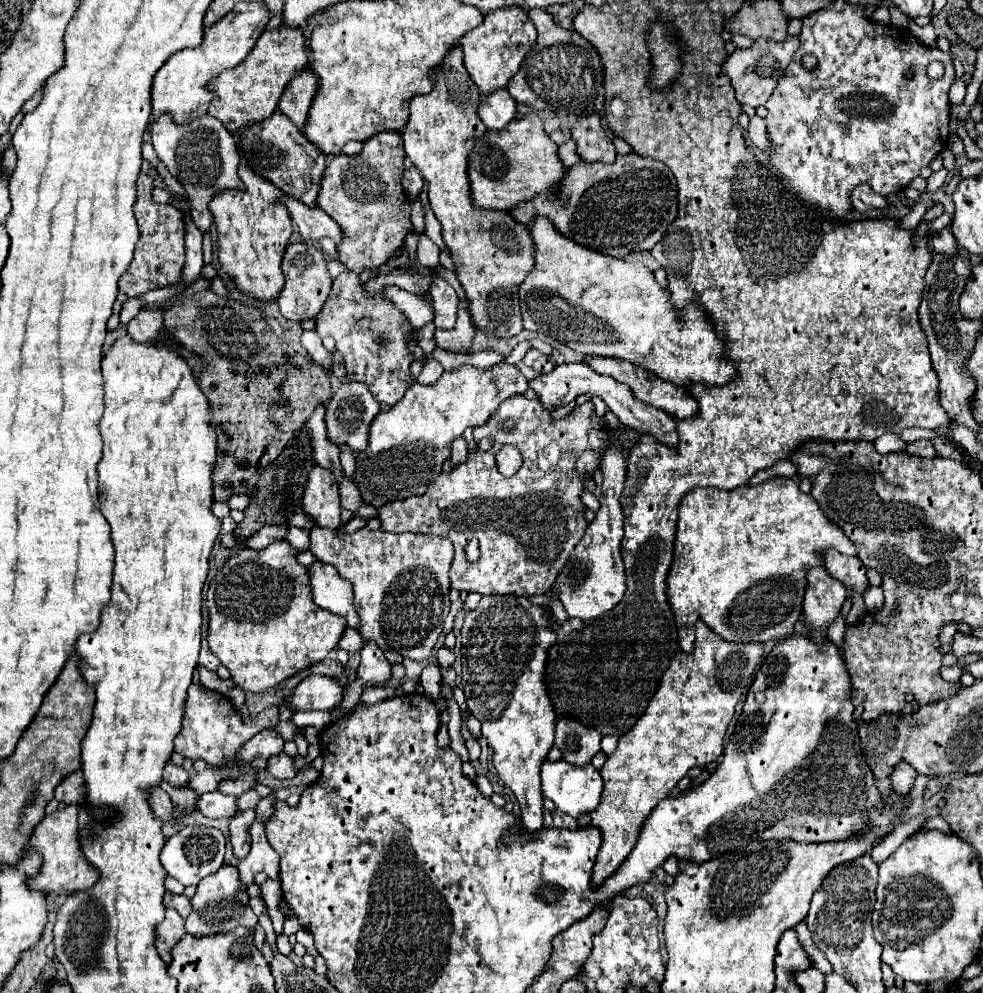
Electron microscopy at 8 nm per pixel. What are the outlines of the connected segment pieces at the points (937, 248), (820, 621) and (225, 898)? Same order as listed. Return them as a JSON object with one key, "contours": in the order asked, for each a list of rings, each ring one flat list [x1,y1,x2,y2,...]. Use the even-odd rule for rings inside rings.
{"contours":[[[944,228,944,230,932,234,932,248,934,248,934,252,944,254,944,256,956,256,958,246,956,246,956,240,954,240,950,228]],[[808,568,808,586,804,592,804,616,806,632,822,644,826,640,826,630,838,616,846,600,846,588,828,576,828,572,818,568]],[[224,866,220,868,220,872,200,880,198,890,190,902,194,910,186,918,186,930,194,936,206,936,206,934,210,936,216,932,228,932,238,926,248,926,254,930,254,926,258,924,258,916,252,912,248,904,246,886,240,882,240,872,234,866]]]}

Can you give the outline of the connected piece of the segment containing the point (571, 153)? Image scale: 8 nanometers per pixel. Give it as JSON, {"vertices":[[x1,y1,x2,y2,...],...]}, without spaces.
{"vertices":[[570,140,558,146,558,156,560,156,560,160,562,160,562,164,566,168,570,168,570,166,574,166,578,162,576,160,576,148,572,148,572,142]]}

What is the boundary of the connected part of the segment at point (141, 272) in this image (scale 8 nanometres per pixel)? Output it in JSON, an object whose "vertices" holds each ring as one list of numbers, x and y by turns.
{"vertices":[[140,174,138,178,138,198,134,204,134,214,140,226,140,240,134,250,134,260,128,270,118,280,118,290,126,296,140,296,156,288,178,284,184,268,184,216,178,208,168,204,156,204,152,200,154,182,148,174]]}

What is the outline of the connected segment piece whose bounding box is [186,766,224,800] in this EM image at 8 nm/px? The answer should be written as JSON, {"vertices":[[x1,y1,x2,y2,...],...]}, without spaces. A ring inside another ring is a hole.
{"vertices":[[210,766,210,768,206,768,204,772,194,772,192,776,190,776,190,780,188,780,188,788,192,788,194,792,196,792,196,800,198,800,198,796,202,796,204,792,216,792,218,790,218,770,222,770,224,766]]}

